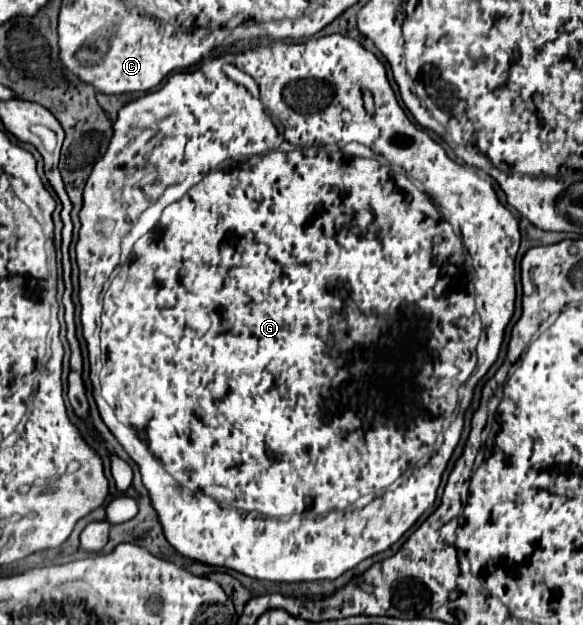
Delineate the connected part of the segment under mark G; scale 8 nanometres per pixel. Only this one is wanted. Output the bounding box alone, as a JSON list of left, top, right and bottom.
[76,34,520,582]

